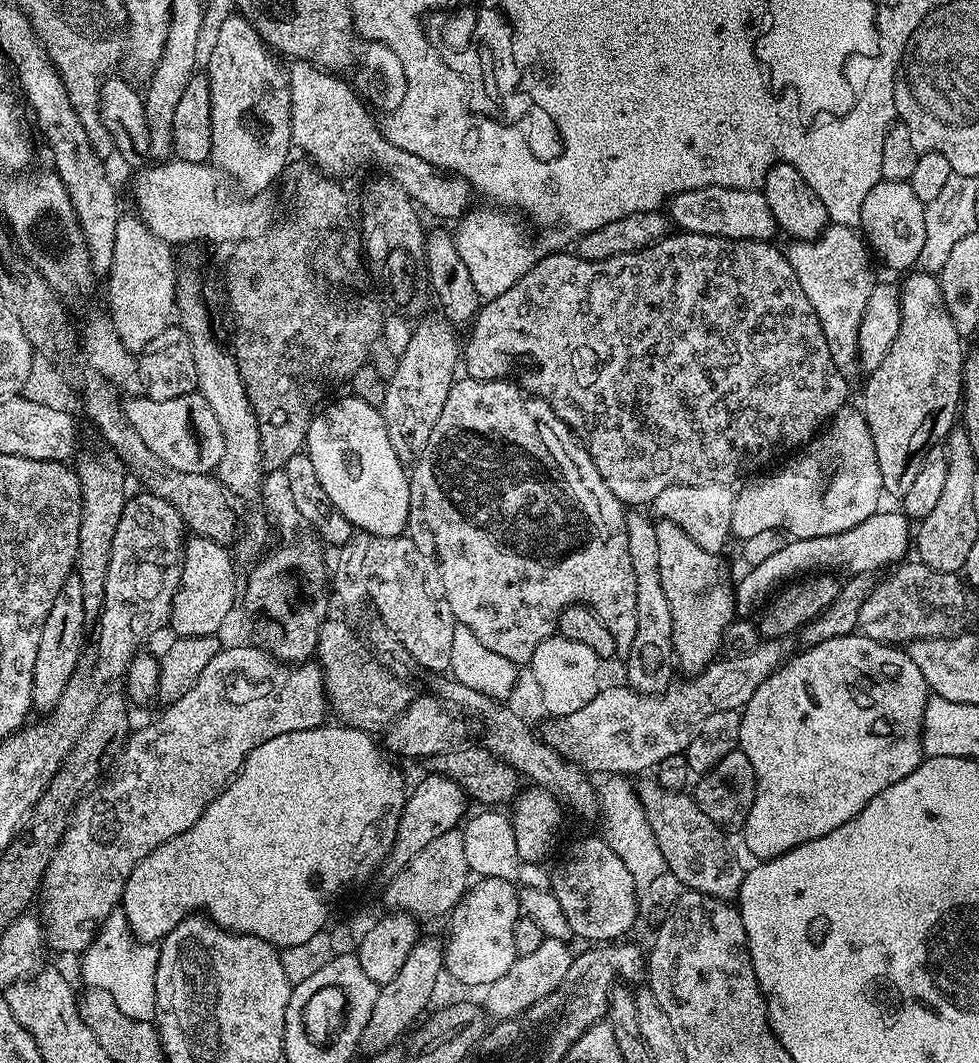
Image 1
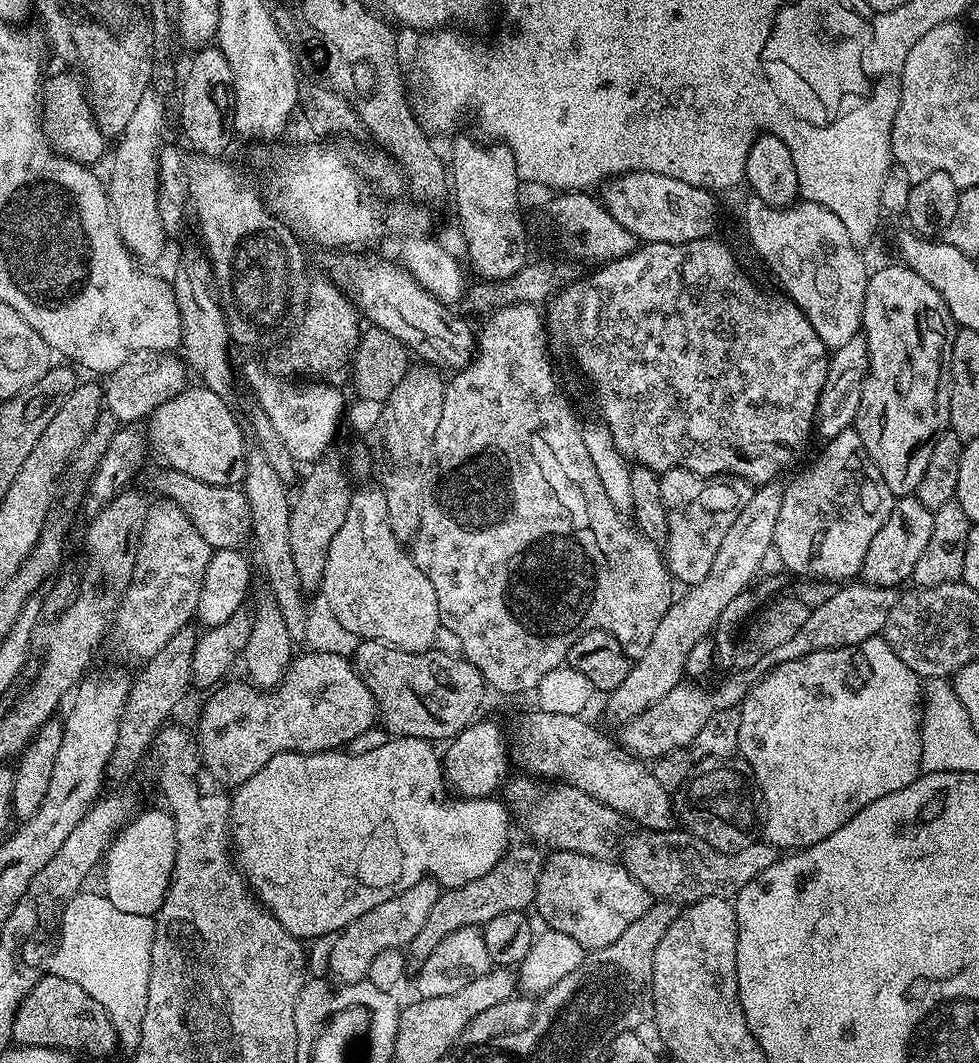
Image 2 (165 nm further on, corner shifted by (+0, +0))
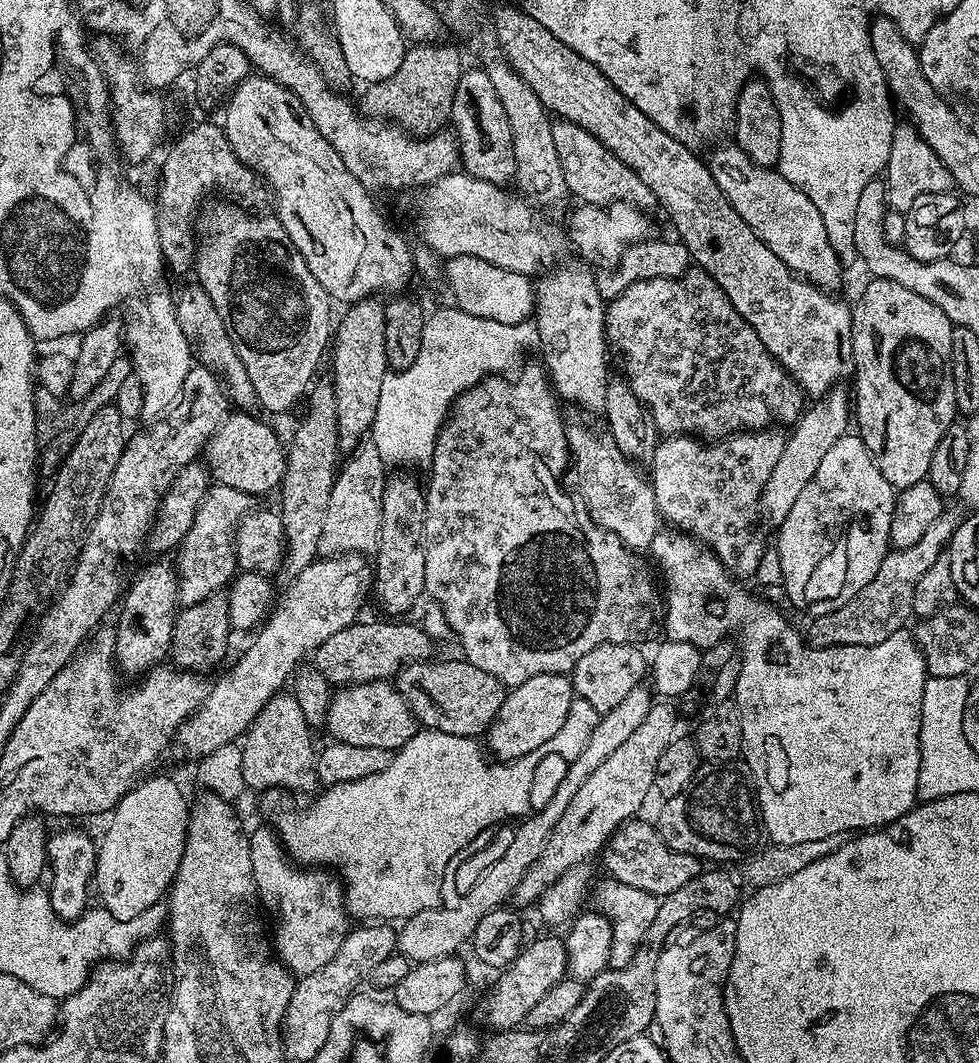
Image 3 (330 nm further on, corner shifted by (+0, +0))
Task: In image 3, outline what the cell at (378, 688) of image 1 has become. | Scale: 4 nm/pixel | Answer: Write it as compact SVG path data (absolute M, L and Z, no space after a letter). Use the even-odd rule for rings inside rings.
M414 660L404 665L394 677L396 689L416 716L417 725L433 728L442 734L480 738L500 715L506 695L505 685L494 674L478 670L469 660Z

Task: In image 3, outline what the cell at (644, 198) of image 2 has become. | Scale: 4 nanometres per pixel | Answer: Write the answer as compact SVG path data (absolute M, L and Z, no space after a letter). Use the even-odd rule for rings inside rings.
M557 119L552 125L554 134L554 150L558 150L558 158L562 162L562 174L566 178L566 186L573 197L577 196L577 201L585 204L599 204L607 206L610 204L629 204L641 210L655 209L657 207L656 195L594 134L582 130L569 120Z

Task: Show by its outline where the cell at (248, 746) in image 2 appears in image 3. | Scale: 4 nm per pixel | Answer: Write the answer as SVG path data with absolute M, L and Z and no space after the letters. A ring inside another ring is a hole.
M388 680L362 681L340 686L331 693L326 731L333 741L351 746L382 747L393 751L400 749L418 731L416 716L410 710L395 683Z

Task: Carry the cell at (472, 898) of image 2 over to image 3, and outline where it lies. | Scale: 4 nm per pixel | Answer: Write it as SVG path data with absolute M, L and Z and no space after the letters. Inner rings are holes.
M671 701L653 703L641 725L586 778L586 782L582 782L578 794L570 798L570 806L566 806L562 818L558 818L542 854L538 854L526 874L522 874L522 880L518 882L514 893L515 902L535 905L540 895L554 882L558 882L558 878L562 878L566 870L587 861L587 856L594 852L599 853L612 833L624 821L633 819L639 813L636 811L647 802L648 792L650 794L653 791L654 770L658 760L677 735L675 715L677 713Z

